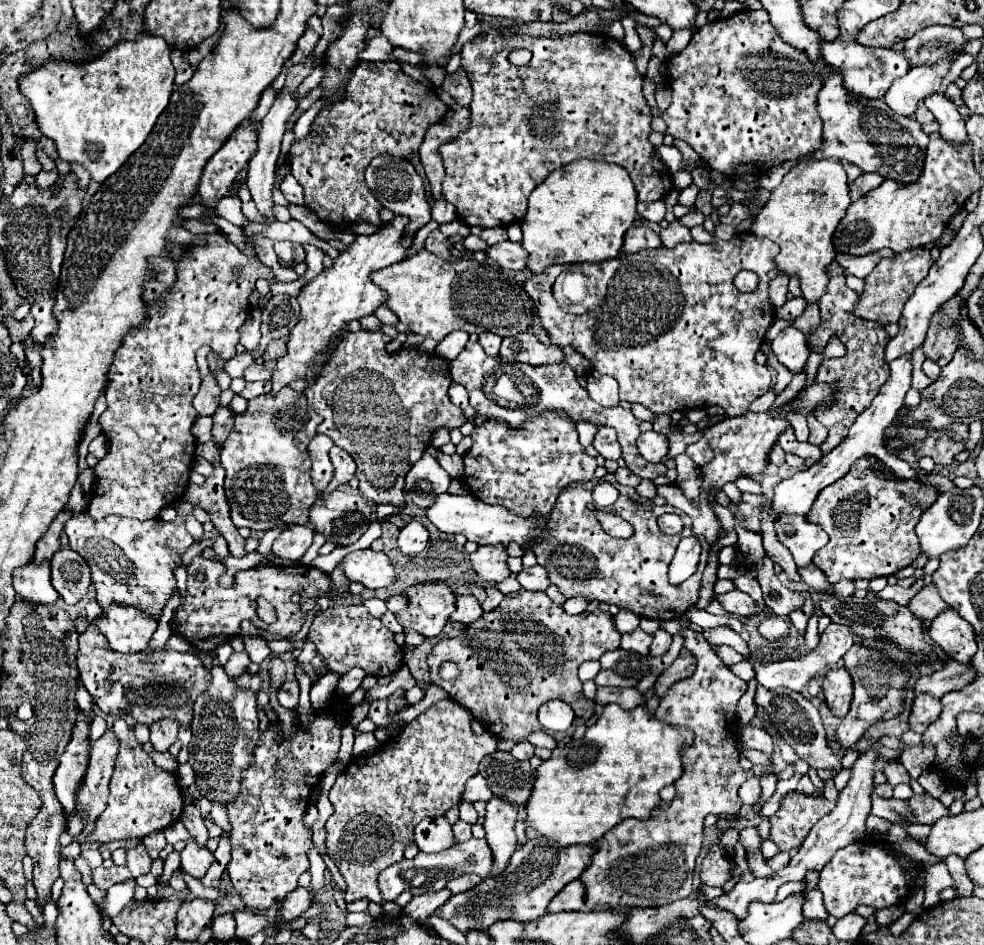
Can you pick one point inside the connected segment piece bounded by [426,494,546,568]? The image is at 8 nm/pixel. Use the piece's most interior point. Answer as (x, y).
(481, 523)

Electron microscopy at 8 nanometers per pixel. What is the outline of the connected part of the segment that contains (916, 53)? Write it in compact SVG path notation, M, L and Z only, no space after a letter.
M928 26L904 40L904 54L912 60L912 68L920 64L936 64L946 56L956 56L956 48L964 44L960 28Z

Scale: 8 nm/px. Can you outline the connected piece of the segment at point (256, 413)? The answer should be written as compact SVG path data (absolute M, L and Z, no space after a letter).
M282 388L276 396L258 396L248 402L242 416L234 418L234 428L228 434L222 450L222 468L226 470L226 496L232 510L232 522L236 528L248 526L254 532L266 532L284 524L308 524L308 508L314 504L318 492L310 480L312 460L306 452L310 440L316 436L316 428L322 418L308 406L302 392Z

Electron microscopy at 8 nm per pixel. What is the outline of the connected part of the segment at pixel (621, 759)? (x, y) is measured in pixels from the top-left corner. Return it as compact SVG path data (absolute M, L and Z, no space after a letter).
M608 704L602 714L598 716L598 720L588 726L584 738L570 746L570 748L554 748L552 750L552 756L548 760L544 760L538 768L538 774L536 774L536 784L534 784L534 790L532 790L532 796L530 796L530 802L526 806L526 824L532 826L540 836L544 838L550 838L554 842L558 842L560 846L572 846L572 844L594 844L596 840L600 840L600 836L604 836L608 830L612 830L616 824L620 824L622 820L626 818L638 818L638 820L648 820L650 812L654 810L654 806L660 802L660 796L658 792L672 784L674 780L678 780L678 776L682 776L682 750L692 744L692 730L690 728L676 728L676 726L670 726L670 724L664 724L662 720L658 720L656 716L652 716L646 706L636 706L634 710L624 710L620 708L618 704Z

